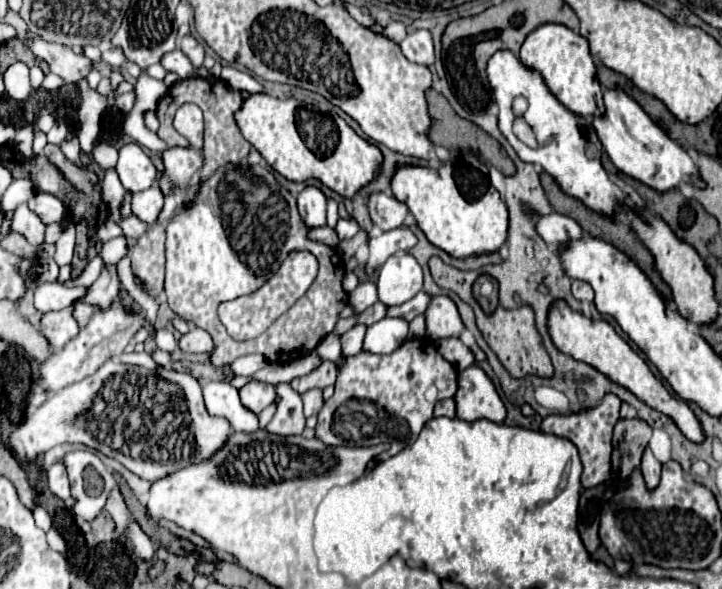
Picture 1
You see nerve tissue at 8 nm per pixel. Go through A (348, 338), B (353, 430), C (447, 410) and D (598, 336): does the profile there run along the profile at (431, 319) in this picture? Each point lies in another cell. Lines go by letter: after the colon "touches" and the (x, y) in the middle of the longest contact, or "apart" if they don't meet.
A: apart
B: touches (429, 339)
C: apart
D: apart

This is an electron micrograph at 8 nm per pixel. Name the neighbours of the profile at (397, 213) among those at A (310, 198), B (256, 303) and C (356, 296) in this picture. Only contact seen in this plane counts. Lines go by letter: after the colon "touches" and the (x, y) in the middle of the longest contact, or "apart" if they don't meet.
A: apart
B: apart
C: apart

